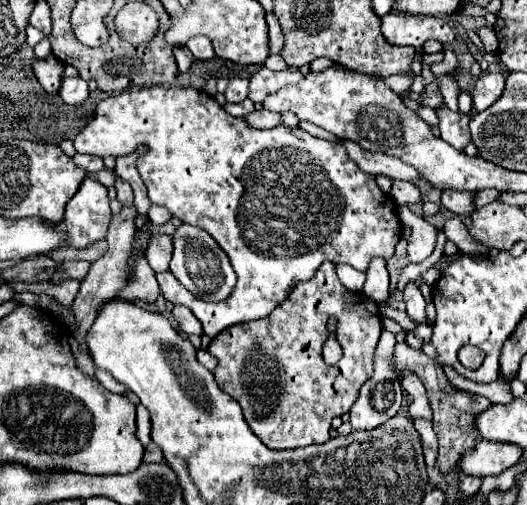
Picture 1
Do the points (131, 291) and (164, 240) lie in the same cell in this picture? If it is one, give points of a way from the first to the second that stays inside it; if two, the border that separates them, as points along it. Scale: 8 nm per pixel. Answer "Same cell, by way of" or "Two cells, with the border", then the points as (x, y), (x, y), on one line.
Two cells, with the border (146, 249), (146, 257), (148, 263), (151, 265), (151, 268), (153, 268), (153, 270), (156, 273)

